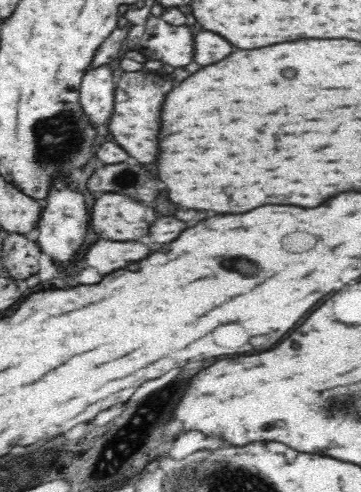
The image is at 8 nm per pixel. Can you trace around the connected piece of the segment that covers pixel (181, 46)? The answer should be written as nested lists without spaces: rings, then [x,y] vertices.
[[[151,16],[135,50],[148,59],[160,60],[169,66],[185,66],[191,62],[193,54],[191,28],[171,26],[161,18]]]

